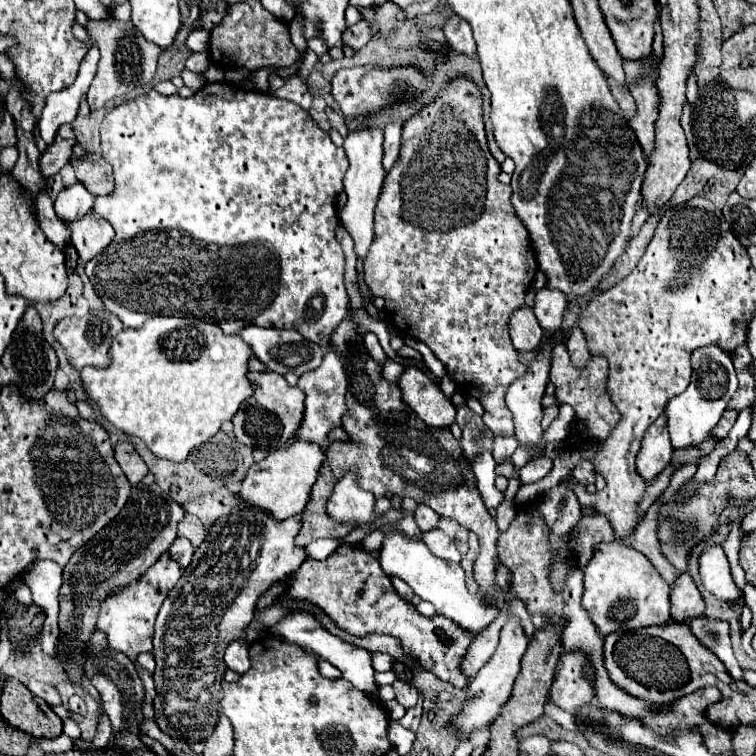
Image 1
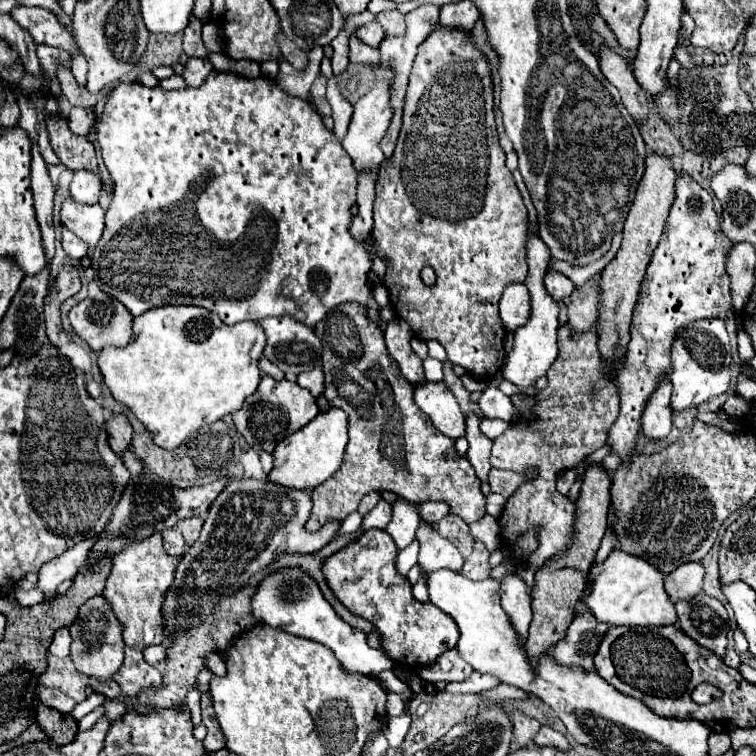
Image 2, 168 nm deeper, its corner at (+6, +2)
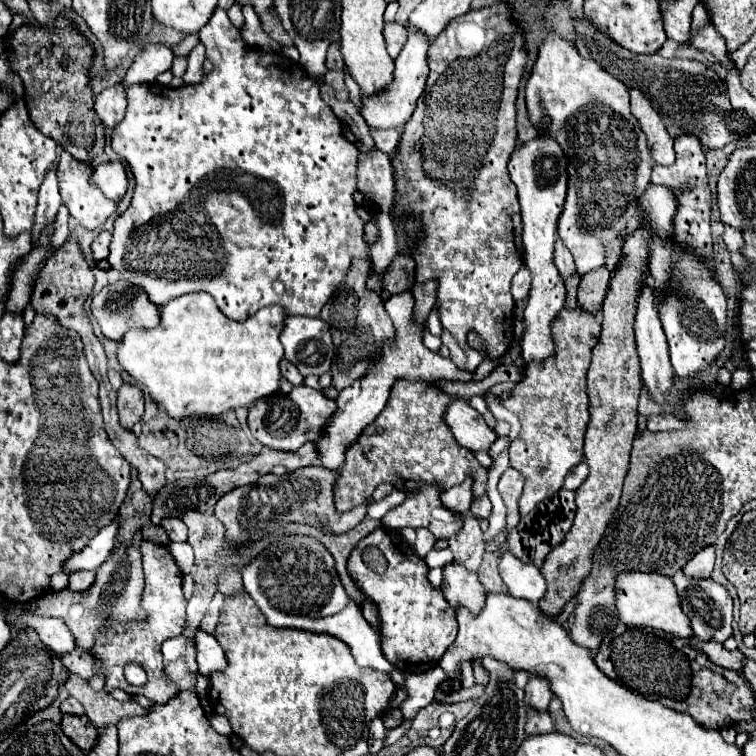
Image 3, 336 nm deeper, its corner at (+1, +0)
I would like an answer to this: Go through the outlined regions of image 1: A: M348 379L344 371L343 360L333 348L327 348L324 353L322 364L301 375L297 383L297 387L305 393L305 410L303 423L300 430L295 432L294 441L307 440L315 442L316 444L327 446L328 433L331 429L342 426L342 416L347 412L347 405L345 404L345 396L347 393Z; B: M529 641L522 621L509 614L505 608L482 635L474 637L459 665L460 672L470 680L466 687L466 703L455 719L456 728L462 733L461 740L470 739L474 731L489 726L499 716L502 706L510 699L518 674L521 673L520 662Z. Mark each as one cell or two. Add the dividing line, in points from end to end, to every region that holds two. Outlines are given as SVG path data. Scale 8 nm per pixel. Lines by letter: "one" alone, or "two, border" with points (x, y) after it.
A: one
B: two, border (509, 614), (500, 628), (499, 639), (494, 651), (470, 681)

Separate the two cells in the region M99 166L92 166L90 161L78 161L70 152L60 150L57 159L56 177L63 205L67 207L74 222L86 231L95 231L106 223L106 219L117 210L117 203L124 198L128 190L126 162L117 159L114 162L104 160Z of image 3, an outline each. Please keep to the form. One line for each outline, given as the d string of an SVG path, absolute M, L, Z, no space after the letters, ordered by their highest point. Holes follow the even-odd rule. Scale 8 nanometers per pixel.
M60 150L57 159L56 177L58 177L59 191L63 200L63 205L67 207L74 222L84 227L86 231L95 231L106 223L106 219L117 210L117 203L110 200L99 187L95 187L92 181L94 166L90 161L78 161L70 152Z
M117 159L114 162L104 160L105 163L96 166L92 175L95 187L99 187L115 203L120 202L128 190L128 176L126 175L126 162Z

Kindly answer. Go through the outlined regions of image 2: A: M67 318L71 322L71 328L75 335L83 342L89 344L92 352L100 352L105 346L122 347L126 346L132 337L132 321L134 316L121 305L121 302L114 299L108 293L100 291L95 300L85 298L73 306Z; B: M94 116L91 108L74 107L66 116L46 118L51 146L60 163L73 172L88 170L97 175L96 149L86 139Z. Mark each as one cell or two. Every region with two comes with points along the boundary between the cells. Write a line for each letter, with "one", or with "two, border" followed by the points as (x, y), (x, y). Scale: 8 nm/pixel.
A: one
B: two, border (66, 116), (68, 128), (74, 134), (85, 137)

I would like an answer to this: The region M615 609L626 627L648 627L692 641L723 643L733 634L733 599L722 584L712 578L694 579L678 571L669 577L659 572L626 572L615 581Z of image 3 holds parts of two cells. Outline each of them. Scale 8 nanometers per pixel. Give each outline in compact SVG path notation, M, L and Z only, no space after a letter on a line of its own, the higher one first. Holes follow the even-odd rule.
M626 572L615 581L615 609L619 621L626 627L648 627L680 639L695 640L690 620L682 610L677 588L672 577L659 572Z
M681 571L676 572L672 580L678 591L682 610L690 620L695 640L703 641L703 643L716 640L718 643L723 643L733 634L731 626L733 599L726 587L712 578L694 579Z

